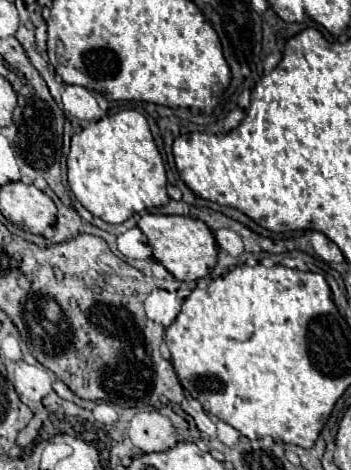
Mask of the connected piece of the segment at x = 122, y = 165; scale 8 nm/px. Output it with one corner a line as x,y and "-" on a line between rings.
135,110
109,114
75,134
71,138
67,168
73,196
93,216
109,224
121,224
141,210
165,206
169,202
163,158
155,146
147,120

